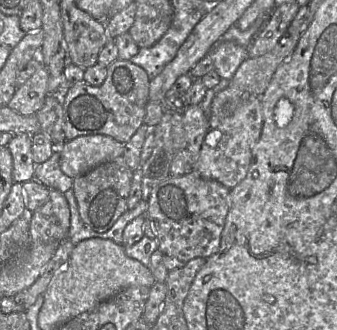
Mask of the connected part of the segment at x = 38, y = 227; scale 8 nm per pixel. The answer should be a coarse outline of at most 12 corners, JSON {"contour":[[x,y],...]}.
{"contour":[[50,189],[32,213],[31,244],[68,239],[69,204]]}

